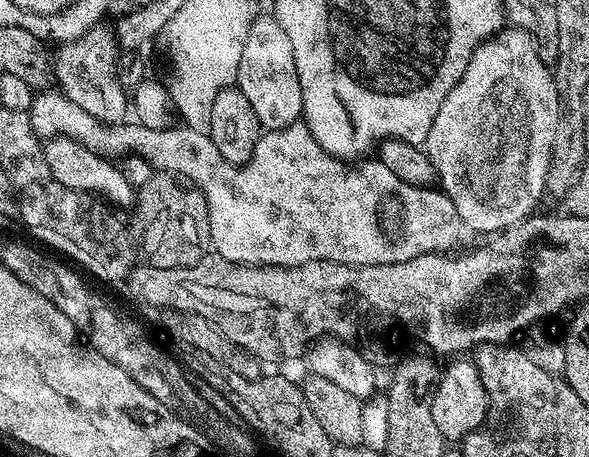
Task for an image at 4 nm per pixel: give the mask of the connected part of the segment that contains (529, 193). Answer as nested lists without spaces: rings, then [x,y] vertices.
[[[508,26],[477,46],[462,78],[458,78],[442,106],[438,106],[434,126],[430,126],[430,134],[422,147],[434,166],[444,195],[454,202],[454,210],[458,210],[465,229],[473,228],[476,234],[501,232],[537,211],[536,203],[545,195],[544,179],[558,121],[559,94],[552,71],[538,58],[532,36],[523,28]]]

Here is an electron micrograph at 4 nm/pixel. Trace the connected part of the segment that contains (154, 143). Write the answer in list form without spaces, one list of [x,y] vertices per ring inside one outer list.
[[[37,91],[27,111],[30,126],[34,126],[34,134],[41,141],[65,136],[77,140],[91,152],[97,152],[105,158],[117,158],[116,156],[133,152],[134,155],[141,156],[155,171],[174,173],[194,182],[207,200],[209,215],[227,215],[231,212],[231,207],[235,204],[235,190],[240,186],[236,184],[237,167],[223,158],[218,146],[214,145],[206,132],[196,131],[185,124],[152,130],[135,122],[101,123],[98,118],[82,110],[81,106],[76,106],[62,91],[52,91]]]

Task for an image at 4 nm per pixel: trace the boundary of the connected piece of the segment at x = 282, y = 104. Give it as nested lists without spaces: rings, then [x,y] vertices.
[[[257,15],[248,25],[235,83],[250,102],[263,129],[272,131],[285,128],[297,123],[303,115],[301,83],[294,63],[290,36],[273,15]]]

